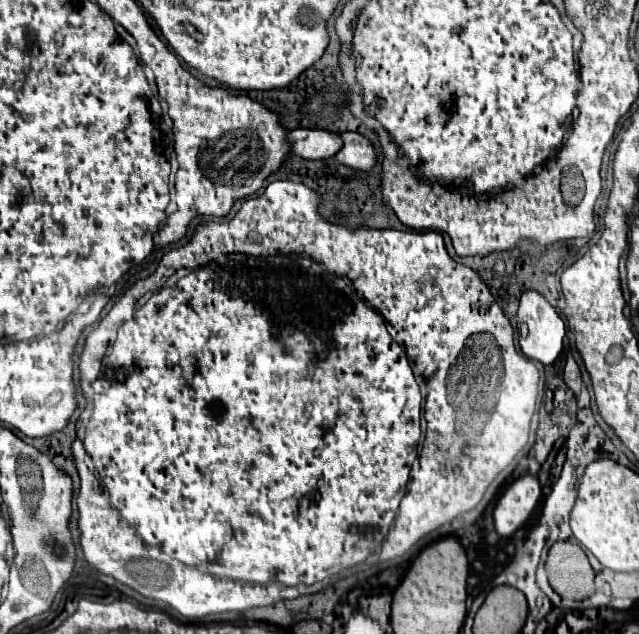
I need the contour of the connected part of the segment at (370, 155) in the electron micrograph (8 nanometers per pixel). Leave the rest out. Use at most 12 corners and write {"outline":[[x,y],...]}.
{"outline":[[358,132],[340,134],[334,160],[352,170],[370,170],[372,144]]}

